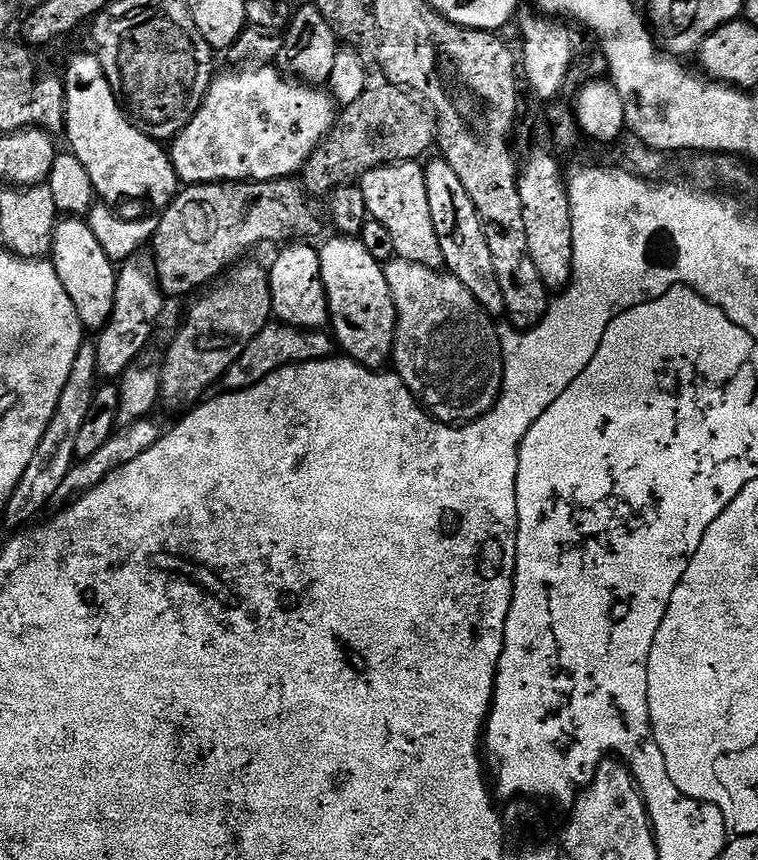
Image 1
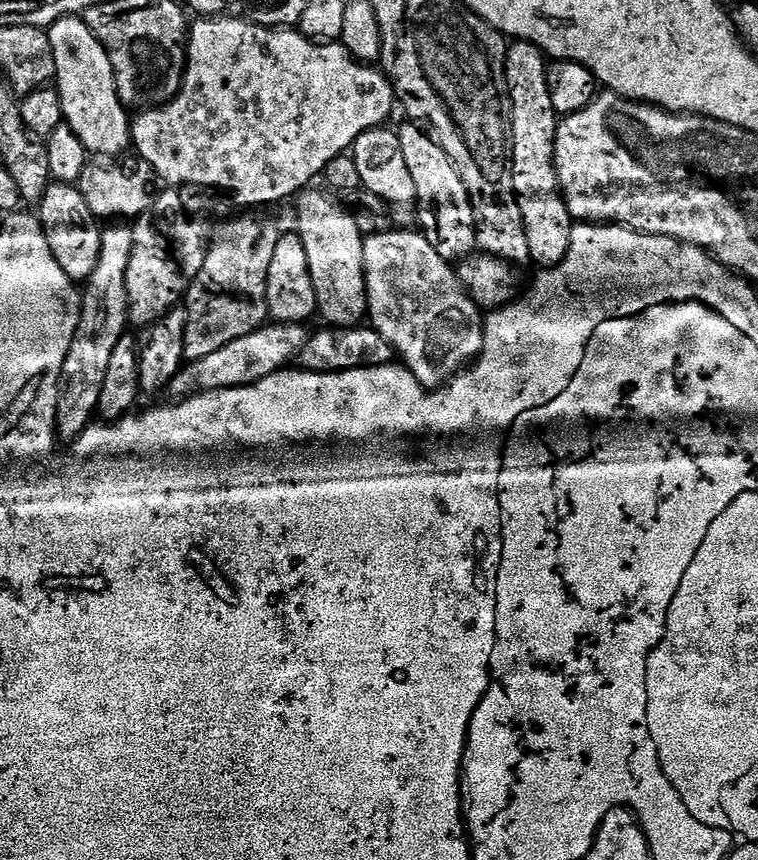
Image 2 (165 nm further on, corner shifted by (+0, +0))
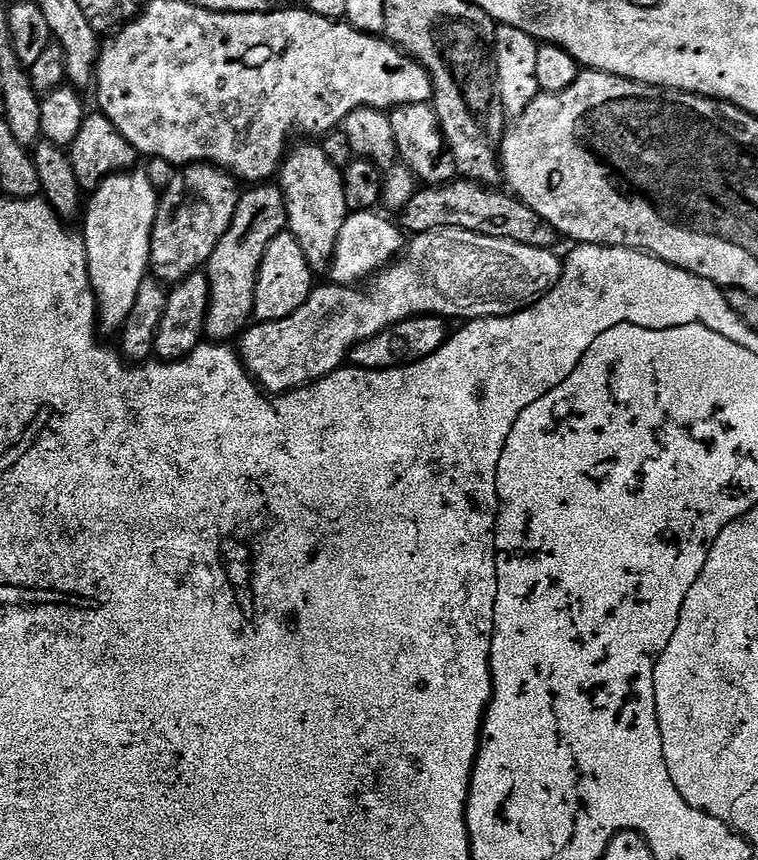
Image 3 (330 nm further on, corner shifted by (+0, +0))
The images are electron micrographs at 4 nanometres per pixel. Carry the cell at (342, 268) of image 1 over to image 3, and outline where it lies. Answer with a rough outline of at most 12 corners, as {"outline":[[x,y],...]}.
{"outline":[[300,144],[278,173],[287,231],[327,273],[350,211],[341,169]]}

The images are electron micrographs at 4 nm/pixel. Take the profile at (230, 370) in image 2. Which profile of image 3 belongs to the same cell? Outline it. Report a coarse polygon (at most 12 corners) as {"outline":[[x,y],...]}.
{"outline":[[470,230],[415,233],[367,285],[313,287],[238,355],[307,388],[418,316],[512,316],[561,257]]}

